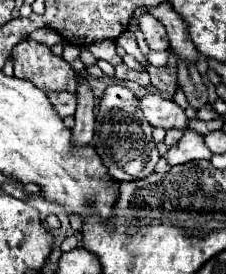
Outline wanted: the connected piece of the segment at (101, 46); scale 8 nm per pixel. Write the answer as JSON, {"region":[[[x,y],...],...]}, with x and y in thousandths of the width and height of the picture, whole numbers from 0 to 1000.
{"region":[[[429,150],[412,164],[394,164],[394,186],[429,208],[456,215],[491,237],[535,237],[535,208],[509,193],[509,157],[500,150]]]}

